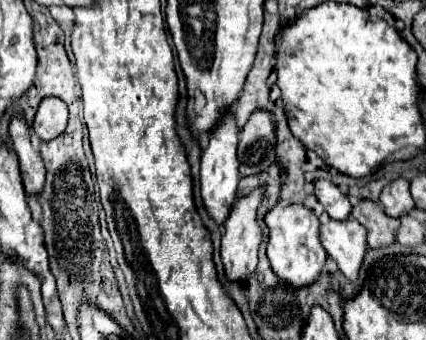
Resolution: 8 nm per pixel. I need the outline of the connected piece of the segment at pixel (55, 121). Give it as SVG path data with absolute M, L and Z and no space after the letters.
M45 97L35 113L33 131L43 139L55 139L67 127L67 105L57 97Z

